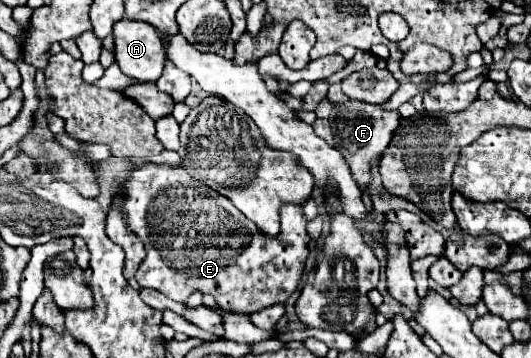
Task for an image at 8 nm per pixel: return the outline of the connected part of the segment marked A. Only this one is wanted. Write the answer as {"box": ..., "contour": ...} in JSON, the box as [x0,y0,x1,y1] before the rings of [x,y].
{"box":[114,19,164,83],"contour":[[[120,19],[114,29],[114,59],[122,73],[142,83],[156,81],[164,67],[164,47],[156,27],[144,21]]]}

